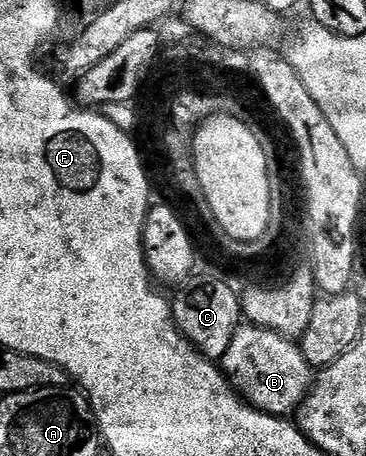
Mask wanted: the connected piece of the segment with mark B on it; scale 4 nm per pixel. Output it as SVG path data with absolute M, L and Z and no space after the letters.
M249 323L239 325L236 335L232 335L232 343L228 343L228 351L224 351L220 368L231 389L247 405L283 419L297 410L316 380L315 370L308 359L304 359L302 346L297 340Z

